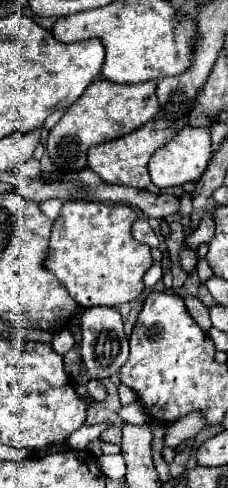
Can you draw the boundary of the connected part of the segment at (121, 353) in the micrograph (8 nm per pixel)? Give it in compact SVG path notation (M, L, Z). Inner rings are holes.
M91 307L81 315L81 351L85 371L79 375L79 381L101 381L111 379L119 373L129 357L129 341L123 333L123 321L117 309L113 307Z

